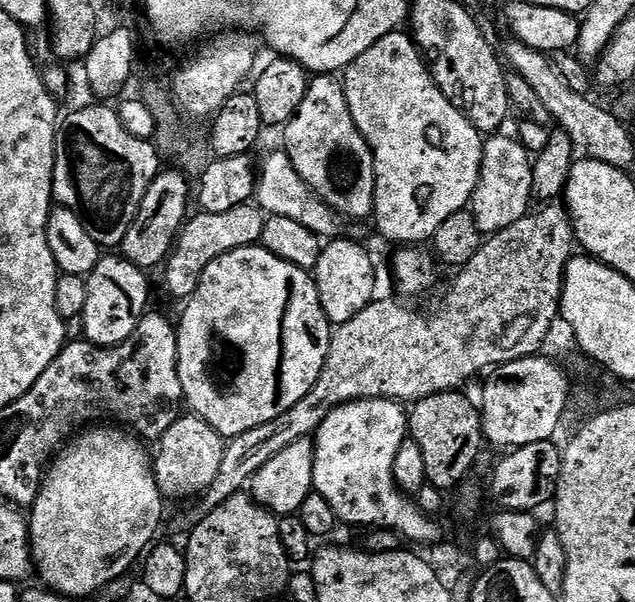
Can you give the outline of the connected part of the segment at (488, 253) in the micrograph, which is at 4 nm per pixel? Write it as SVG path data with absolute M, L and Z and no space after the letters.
M563 204L548 205L537 213L536 210L529 212L527 217L518 219L518 223L506 227L500 233L491 234L481 244L478 255L474 255L474 259L470 259L470 263L457 272L460 274L453 279L448 294L441 299L439 309L434 313L419 313L416 309L408 310L396 301L373 299L365 309L358 311L358 315L354 315L354 319L333 332L328 361L314 387L297 405L290 407L286 415L278 415L278 419L262 423L262 427L254 427L227 442L217 478L195 502L197 505L188 517L189 526L195 527L199 521L206 519L206 515L210 515L210 511L241 492L251 482L252 476L262 471L262 467L266 467L274 455L286 451L290 443L311 438L339 405L379 397L387 401L415 403L423 397L459 390L479 373L484 375L497 366L539 354L544 349L544 340L552 324L560 317L564 270L574 256L572 245L574 226L567 208Z

